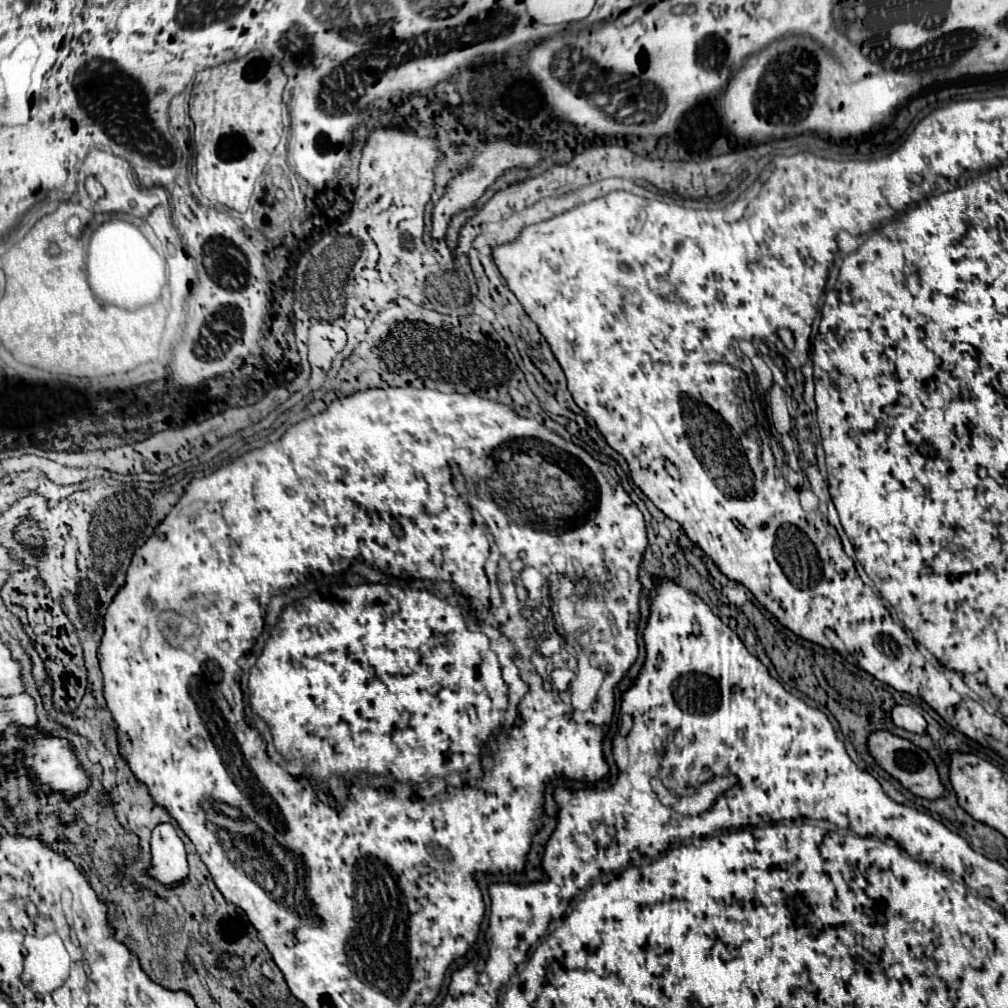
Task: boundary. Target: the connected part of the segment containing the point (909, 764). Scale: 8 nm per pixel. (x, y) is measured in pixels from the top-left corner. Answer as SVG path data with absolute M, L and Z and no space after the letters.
M879 730L879 732L871 732L871 736L867 738L867 748L869 748L869 754L875 758L875 762L885 772L889 772L895 780L899 780L903 784L903 788L907 788L911 794L921 796L921 798L929 798L929 800L945 794L945 790L939 782L939 774L937 774L935 764L931 762L931 758L927 756L925 750L911 744L909 740L899 738L887 730Z

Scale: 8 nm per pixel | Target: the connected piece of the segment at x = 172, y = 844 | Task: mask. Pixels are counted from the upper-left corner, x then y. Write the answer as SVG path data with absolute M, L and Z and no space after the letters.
M159 824L151 836L151 866L147 874L165 884L167 888L175 888L187 880L189 864L185 846L175 834L171 824Z

